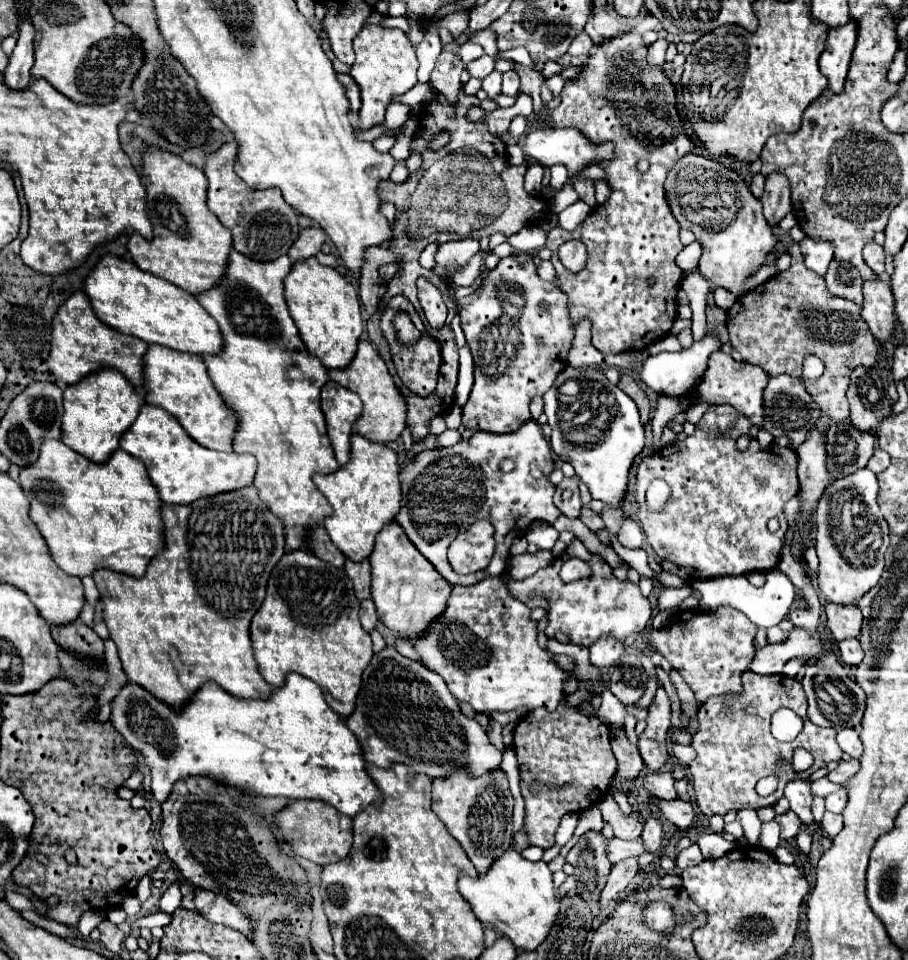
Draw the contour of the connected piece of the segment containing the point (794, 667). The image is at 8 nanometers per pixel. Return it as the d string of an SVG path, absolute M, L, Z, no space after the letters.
M809 657L790 659L784 665L783 674L787 677L796 677L801 666L808 660L809 660Z

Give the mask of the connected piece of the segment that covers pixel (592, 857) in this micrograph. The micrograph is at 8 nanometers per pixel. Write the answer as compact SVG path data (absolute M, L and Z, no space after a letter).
M587 831L585 841L579 841L567 855L567 863L575 867L573 875L577 877L577 891L585 901L593 903L599 899L599 893L607 881L611 863L607 859L609 839L601 831Z

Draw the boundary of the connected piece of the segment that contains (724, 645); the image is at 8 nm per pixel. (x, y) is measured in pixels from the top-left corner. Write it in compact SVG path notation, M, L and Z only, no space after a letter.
M717 609L715 613L703 611L679 611L671 625L653 629L649 641L661 655L671 663L673 669L679 669L685 683L695 693L697 705L707 701L707 697L721 693L739 693L741 673L749 669L749 663L755 657L755 639L757 627L751 625L743 613L735 609Z

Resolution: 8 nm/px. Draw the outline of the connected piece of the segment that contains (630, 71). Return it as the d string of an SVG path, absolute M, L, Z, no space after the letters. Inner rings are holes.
M625 33L613 39L603 39L599 45L591 49L591 55L587 63L581 67L581 73L575 79L567 79L565 87L561 91L561 103L553 111L547 111L545 117L537 121L541 129L563 129L573 127L583 133L593 145L601 145L605 141L611 141L615 145L613 159L597 163L605 175L607 185L611 187L609 199L599 205L595 211L589 213L589 217L575 229L565 231L559 227L553 227L547 233L547 249L551 251L551 263L559 277L561 291L569 297L569 315L573 323L577 323L583 317L589 317L593 321L593 345L601 353L625 353L625 351L641 351L647 349L651 343L665 337L673 321L677 319L677 291L683 281L683 271L675 265L675 257L683 249L683 243L679 241L679 223L671 213L671 207L667 203L665 195L665 179L671 167L687 153L691 153L697 145L695 141L685 133L683 119L677 111L675 101L675 85L667 75L663 75L663 87L661 89L647 89L641 81L643 67L649 67L647 63L649 47L645 45L643 37L639 33ZM639 159L649 161L649 169L641 173L637 169ZM569 239L579 239L585 243L589 259L585 269L579 273L573 273L563 267L563 263L557 257L557 249L561 243Z

